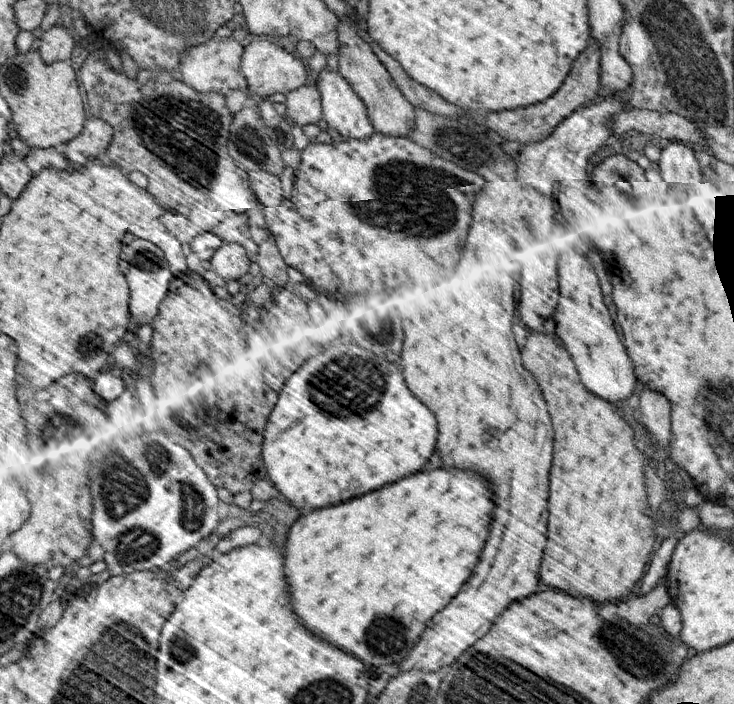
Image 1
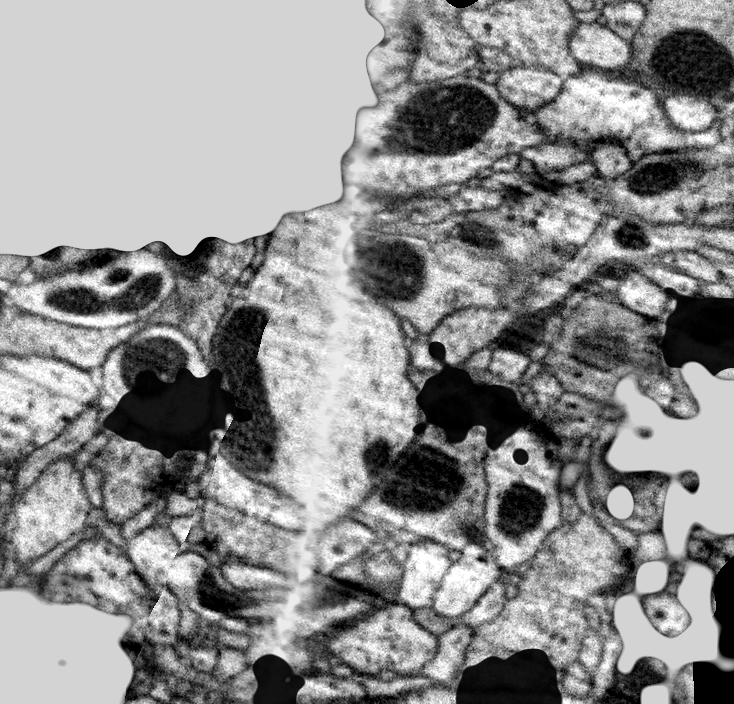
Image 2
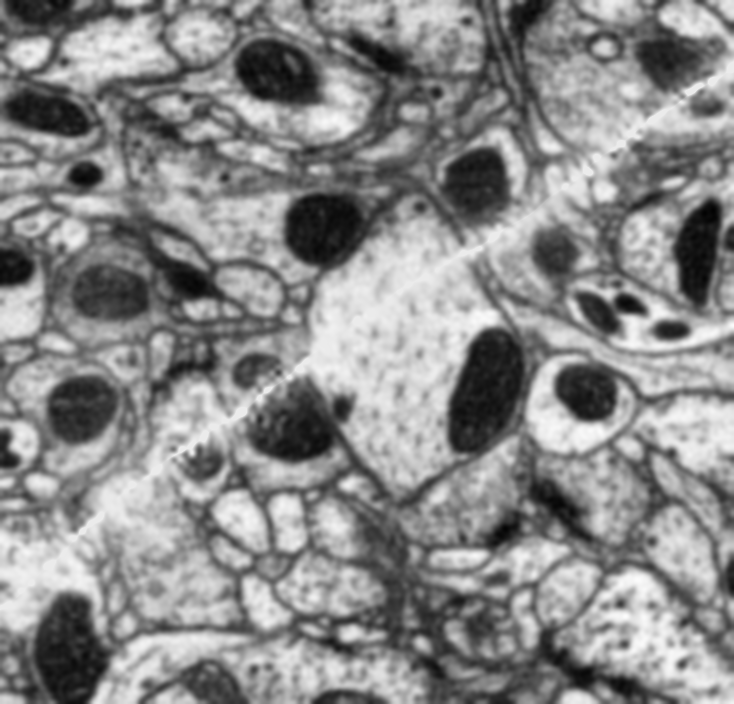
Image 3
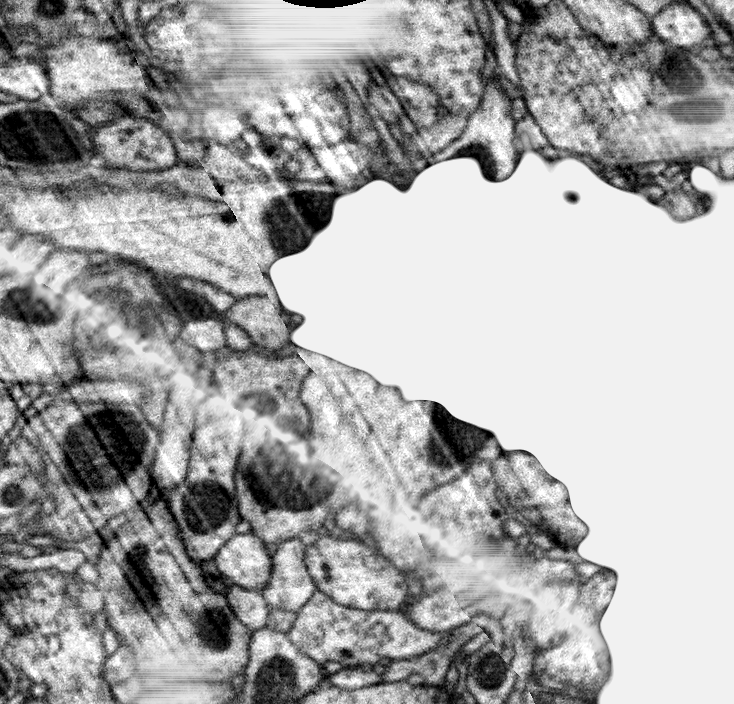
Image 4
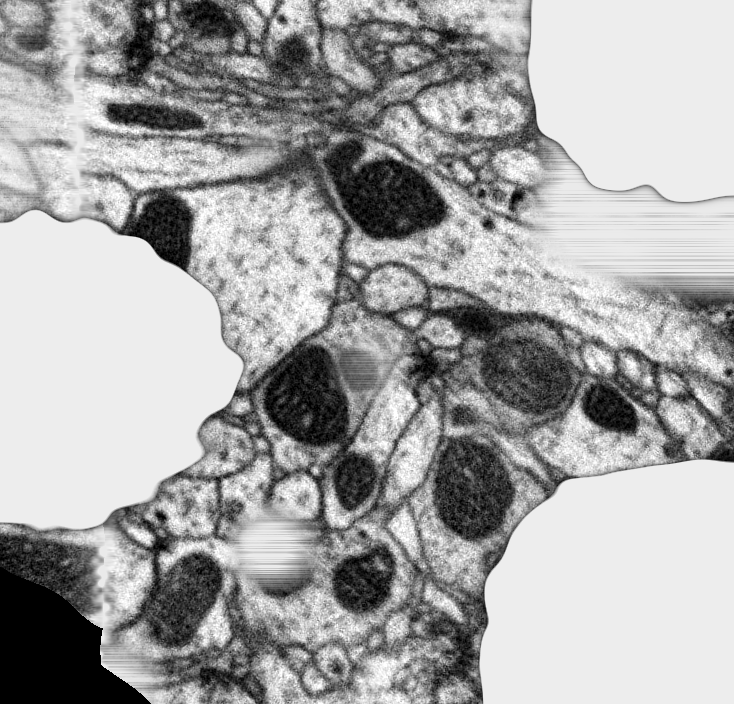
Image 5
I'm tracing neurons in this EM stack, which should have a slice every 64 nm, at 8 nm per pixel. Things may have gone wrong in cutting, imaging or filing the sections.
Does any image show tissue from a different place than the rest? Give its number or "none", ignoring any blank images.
1

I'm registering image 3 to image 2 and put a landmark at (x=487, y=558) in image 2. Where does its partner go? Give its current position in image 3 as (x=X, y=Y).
(x=227, y=497)

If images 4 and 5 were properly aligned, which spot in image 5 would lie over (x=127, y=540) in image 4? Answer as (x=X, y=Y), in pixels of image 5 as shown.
(x=402, y=548)

